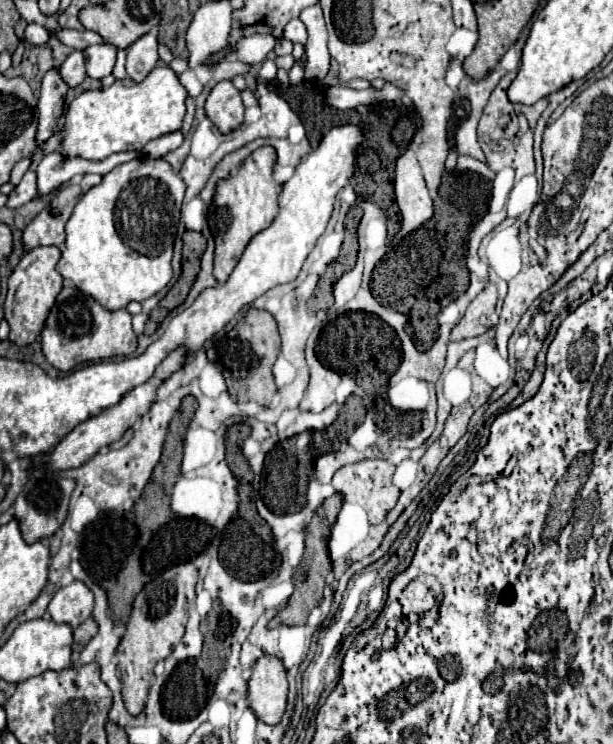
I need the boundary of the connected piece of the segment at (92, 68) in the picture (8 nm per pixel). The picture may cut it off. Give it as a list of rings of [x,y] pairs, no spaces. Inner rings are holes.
[[[101,44],[101,46],[91,46],[83,50],[85,60],[87,60],[87,76],[89,78],[105,78],[111,74],[115,66],[115,54],[117,48],[111,44]]]

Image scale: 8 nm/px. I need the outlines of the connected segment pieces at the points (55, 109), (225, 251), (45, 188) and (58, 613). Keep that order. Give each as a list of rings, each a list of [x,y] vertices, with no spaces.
[[[51,68],[41,84],[39,96],[39,128],[37,128],[37,144],[45,142],[57,132],[57,118],[65,106],[65,94],[69,86],[59,74],[59,68]]]
[[[261,146],[253,154],[249,154],[239,170],[217,182],[215,196],[209,208],[209,230],[215,240],[215,278],[217,282],[225,282],[233,272],[239,256],[243,254],[249,240],[267,228],[271,220],[277,216],[277,196],[279,186],[273,182],[273,164],[277,160],[277,152],[273,146]]]
[[[131,150],[131,152],[119,152],[119,154],[111,154],[107,160],[101,162],[91,162],[91,160],[83,160],[83,158],[75,158],[75,160],[67,160],[63,158],[59,152],[47,154],[43,156],[43,160],[37,166],[37,196],[43,198],[49,192],[57,190],[63,182],[69,182],[73,176],[79,174],[107,174],[111,172],[111,168],[115,168],[121,162],[129,162],[135,158],[141,158],[143,154],[139,150]]]
[[[73,580],[69,586],[59,588],[47,608],[53,622],[69,624],[73,630],[91,616],[91,610],[93,610],[93,594],[79,580]]]

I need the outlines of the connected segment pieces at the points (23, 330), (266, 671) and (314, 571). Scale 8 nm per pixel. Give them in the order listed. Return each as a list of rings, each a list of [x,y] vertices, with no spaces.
[[[39,246],[27,252],[13,274],[9,276],[9,290],[5,298],[5,320],[9,322],[9,340],[17,346],[31,344],[43,330],[43,320],[47,318],[47,312],[51,310],[51,304],[55,304],[57,294],[63,288],[63,278],[55,270],[55,264],[61,258],[61,250],[57,246]]]
[[[263,656],[255,662],[247,682],[247,700],[255,716],[265,724],[281,720],[287,702],[287,678],[279,658]]]
[[[325,504],[319,506],[315,510],[315,516],[311,518],[309,526],[307,526],[307,538],[305,538],[305,554],[303,554],[303,560],[299,562],[297,570],[295,570],[295,592],[291,594],[287,606],[269,622],[269,628],[277,628],[281,624],[287,624],[287,626],[295,626],[295,624],[305,624],[307,622],[307,616],[311,612],[311,608],[315,606],[315,602],[321,600],[323,596],[323,588],[325,588],[325,574],[331,572],[331,560],[329,560],[329,554],[327,554],[327,536],[331,532],[331,518],[327,518],[325,514]]]

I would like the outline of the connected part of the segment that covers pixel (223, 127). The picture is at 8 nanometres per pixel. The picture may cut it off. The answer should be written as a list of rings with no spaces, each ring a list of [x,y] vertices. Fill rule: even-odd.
[[[223,80],[213,86],[207,102],[205,112],[217,124],[217,128],[227,134],[243,122],[243,102],[239,98],[239,90],[233,86],[231,80]]]

